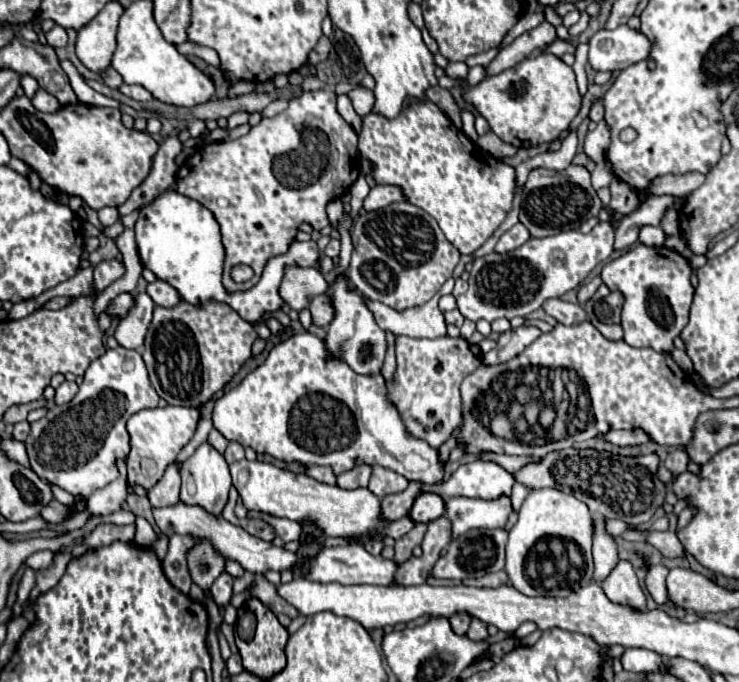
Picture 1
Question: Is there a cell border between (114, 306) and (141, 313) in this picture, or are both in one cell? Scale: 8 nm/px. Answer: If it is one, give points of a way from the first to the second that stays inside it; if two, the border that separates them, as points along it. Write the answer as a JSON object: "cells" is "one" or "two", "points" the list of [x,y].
{"cells":"two","points":[[117,320],[124,319],[126,316],[128,316],[129,309],[132,309],[133,305],[135,304],[134,294]]}

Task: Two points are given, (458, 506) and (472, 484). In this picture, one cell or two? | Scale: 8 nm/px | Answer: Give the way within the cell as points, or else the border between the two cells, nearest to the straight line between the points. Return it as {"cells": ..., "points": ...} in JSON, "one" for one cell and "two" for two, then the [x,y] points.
{"cells":"two","points":[[444,498],[463,496],[470,498],[479,498],[482,500],[497,500],[497,497],[509,496]]}

